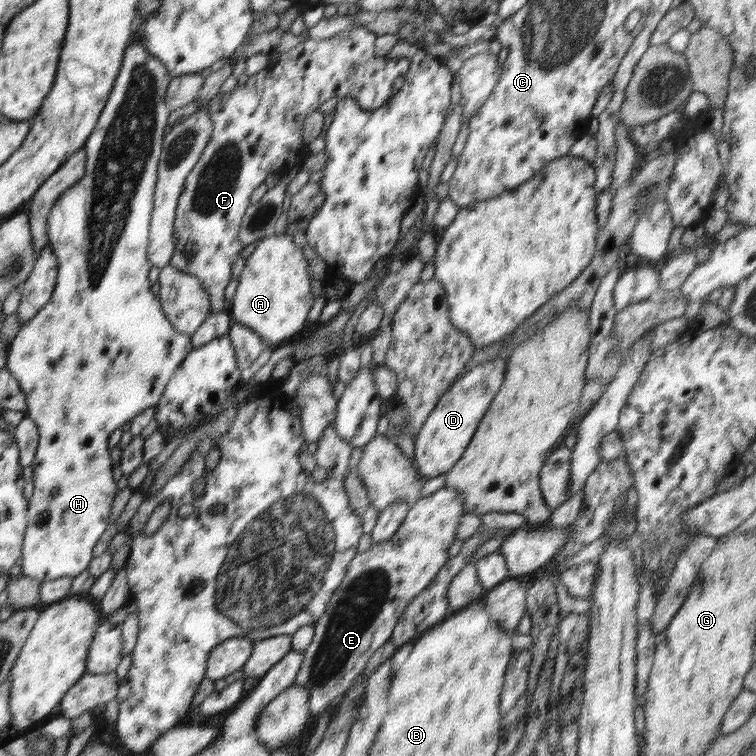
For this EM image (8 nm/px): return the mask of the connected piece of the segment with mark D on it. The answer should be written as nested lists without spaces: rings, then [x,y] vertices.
[[[497,358],[475,366],[462,378],[458,378],[438,399],[434,410],[428,415],[414,439],[415,466],[423,478],[429,479],[444,474],[460,460],[492,399],[503,385],[506,363],[507,358]]]

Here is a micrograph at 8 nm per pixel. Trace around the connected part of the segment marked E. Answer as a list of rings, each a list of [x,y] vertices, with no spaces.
[[[442,487],[426,497],[420,497],[407,512],[394,536],[381,543],[372,544],[365,553],[358,553],[348,568],[346,577],[329,600],[324,615],[315,623],[312,642],[303,652],[303,661],[294,685],[308,690],[309,712],[315,715],[338,701],[359,680],[368,659],[374,655],[394,632],[396,622],[404,615],[412,599],[434,580],[440,568],[449,560],[449,548],[456,538],[456,529],[466,513],[461,493]]]

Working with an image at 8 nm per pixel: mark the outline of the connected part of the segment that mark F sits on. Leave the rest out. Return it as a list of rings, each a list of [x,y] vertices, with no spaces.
[[[354,27],[342,34],[337,34],[332,38],[327,38],[326,40],[316,40],[315,38],[306,37],[303,39],[298,46],[292,48],[292,50],[287,50],[281,53],[281,57],[275,62],[271,63],[270,67],[264,72],[258,72],[257,74],[250,75],[248,81],[245,84],[238,85],[234,90],[226,94],[218,94],[207,105],[206,110],[208,110],[208,116],[212,120],[212,135],[210,135],[210,141],[208,145],[204,148],[201,157],[198,162],[194,165],[194,168],[190,171],[187,176],[186,182],[184,183],[184,190],[180,194],[178,202],[178,210],[176,210],[176,216],[174,221],[174,234],[176,237],[175,251],[171,256],[169,265],[177,268],[180,272],[186,274],[197,276],[204,288],[209,294],[210,302],[210,313],[217,312],[229,312],[230,303],[226,302],[224,299],[224,290],[230,280],[230,273],[232,272],[232,267],[239,257],[240,251],[244,248],[243,244],[239,241],[238,231],[241,227],[241,221],[244,217],[248,206],[250,206],[250,197],[252,191],[258,188],[262,183],[264,183],[265,178],[268,178],[270,174],[278,174],[280,168],[286,168],[291,172],[302,168],[304,160],[307,156],[307,146],[302,140],[302,127],[304,126],[304,120],[314,112],[318,111],[318,107],[325,103],[326,101],[338,97],[338,98],[354,98],[358,102],[359,106],[364,109],[375,109],[376,107],[383,106],[390,98],[396,94],[398,90],[403,86],[405,82],[405,77],[410,67],[409,58],[394,58],[390,60],[385,60],[382,62],[377,61],[377,56],[374,52],[375,40],[377,34],[370,32],[366,27]]]

